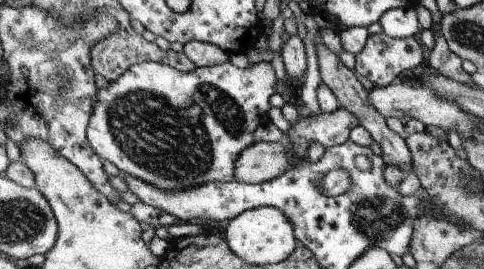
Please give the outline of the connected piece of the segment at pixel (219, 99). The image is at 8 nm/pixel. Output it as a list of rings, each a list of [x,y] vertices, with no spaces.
[[[226,61],[216,66],[202,66],[195,68],[194,71],[177,71],[168,67],[164,63],[140,62],[132,65],[127,71],[124,71],[116,81],[110,81],[106,89],[98,88],[98,99],[94,103],[94,111],[90,115],[89,125],[87,126],[87,139],[90,146],[98,157],[110,161],[116,167],[134,179],[140,179],[142,183],[150,183],[150,187],[158,187],[158,191],[182,191],[182,189],[192,189],[192,187],[202,187],[206,183],[230,183],[236,179],[236,162],[238,155],[250,145],[254,145],[254,131],[263,123],[269,121],[268,111],[272,109],[270,97],[276,94],[278,79],[276,78],[274,67],[271,63],[256,63],[254,67],[242,68],[235,67],[234,63]]]

